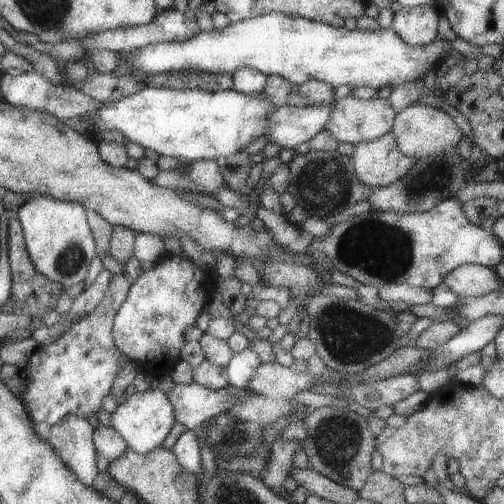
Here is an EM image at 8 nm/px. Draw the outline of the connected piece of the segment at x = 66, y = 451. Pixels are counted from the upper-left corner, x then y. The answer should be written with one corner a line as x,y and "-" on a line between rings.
66,415
60,422
53,424
50,427
49,443
55,448
64,464
70,470
75,472
75,475
89,487
93,483
94,478
99,473
96,463
99,459
99,447
97,446
96,431
92,424
84,417
76,415

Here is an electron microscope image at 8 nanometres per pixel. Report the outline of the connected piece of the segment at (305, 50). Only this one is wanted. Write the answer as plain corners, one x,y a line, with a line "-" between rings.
172,8
162,9
155,17
152,22
149,22
145,25
138,25
137,27
128,27
123,29
114,29
107,31
100,31
96,34
92,33
88,35
82,42
81,45
86,51
94,50
110,50
110,52
118,52
121,54
122,60
120,62
132,63
132,72
128,75
136,76
136,72
144,74
164,74
165,72
170,71
181,71
182,69
192,69
196,72
209,72
209,73
230,73
233,74
234,71
237,71
242,67
250,67
254,70
259,70
262,74
265,75
276,75
285,78
287,81
290,81
292,84
301,85
310,79
318,79
319,81
324,81
325,83
331,84
334,87
340,86
340,84
346,84
346,86
370,86
370,88
376,88
380,90
381,88
391,88
395,89
406,82
414,82
415,80
422,80
422,78
431,70
433,65
436,65
439,61
446,59
448,54
450,54
452,48
450,48
446,42
442,40
434,39
432,42
429,42
425,45
410,45
404,40
401,36
398,36
397,32
394,32
392,28
385,29
378,27
373,31
366,29
354,29
349,30
347,27
332,27
330,24
319,23
318,21
311,21
308,19
303,19
302,17
291,17
285,15
284,13
271,12
262,16
252,17
251,19
243,19
242,22
228,23
226,28
218,30
214,28
210,32
204,32
200,30
198,25
198,20
196,19
196,14
190,9
186,10
175,10

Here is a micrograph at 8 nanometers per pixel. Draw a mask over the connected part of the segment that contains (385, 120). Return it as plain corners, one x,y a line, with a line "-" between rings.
347,96
336,102
326,130
331,132
338,143
351,142
356,144
362,141
371,141
391,131
396,112
387,98
376,97
375,99
359,100

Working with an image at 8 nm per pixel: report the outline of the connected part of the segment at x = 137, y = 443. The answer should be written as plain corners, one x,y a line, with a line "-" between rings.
147,389
135,392
127,401
120,403
110,413
110,431
122,437
127,448
134,452
146,454
156,447
162,446
170,429
176,423
172,401
160,389

